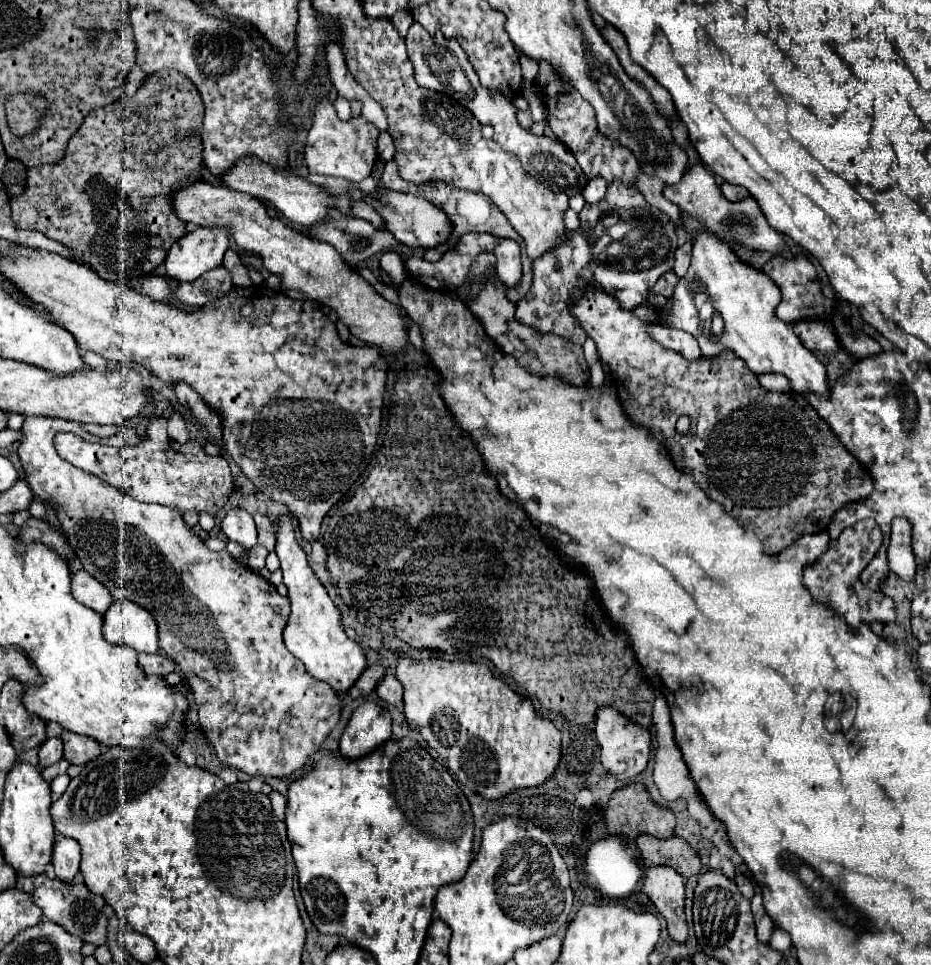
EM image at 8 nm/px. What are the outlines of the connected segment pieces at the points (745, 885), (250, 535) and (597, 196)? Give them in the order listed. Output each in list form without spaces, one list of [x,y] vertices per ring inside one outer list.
[[[737,872],[737,876],[735,876],[735,884],[737,884],[737,888],[741,890],[741,894],[743,894],[747,900],[753,898],[753,882],[751,882],[749,878],[745,878],[745,876],[741,876],[741,874]]]
[[[241,508],[229,510],[229,514],[221,522],[221,530],[225,532],[227,540],[241,544],[245,552],[249,552],[257,544],[257,530],[255,530],[253,516]]]
[[[591,178],[583,188],[583,198],[585,202],[595,204],[605,196],[605,190],[607,190],[607,182],[603,182],[603,178]]]

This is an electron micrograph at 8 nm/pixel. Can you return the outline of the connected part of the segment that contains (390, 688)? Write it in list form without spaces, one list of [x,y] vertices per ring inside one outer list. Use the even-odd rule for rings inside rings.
[[[387,674],[385,678],[383,678],[383,682],[377,686],[377,696],[383,700],[383,702],[387,702],[387,704],[393,704],[395,708],[403,708],[403,686],[401,686],[401,682],[393,676],[393,674]]]

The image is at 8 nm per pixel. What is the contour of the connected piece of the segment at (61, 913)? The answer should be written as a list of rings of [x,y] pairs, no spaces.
[[[47,876],[43,880],[43,884],[39,888],[35,888],[31,898],[51,922],[57,922],[69,934],[79,936],[83,942],[89,942],[95,946],[105,944],[105,934],[107,934],[107,916],[103,914],[105,900],[101,896],[95,896],[93,892],[89,892],[85,884],[65,884],[57,878]]]

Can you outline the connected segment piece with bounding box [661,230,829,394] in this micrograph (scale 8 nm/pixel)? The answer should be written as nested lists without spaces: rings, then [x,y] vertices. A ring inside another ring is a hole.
[[[697,230],[693,236],[689,272],[677,282],[671,300],[661,310],[661,324],[689,332],[699,342],[705,358],[713,358],[715,354],[729,348],[735,352],[735,356],[745,360],[745,364],[755,374],[781,372],[789,378],[791,388],[799,394],[827,394],[829,382],[825,366],[811,350],[801,344],[791,324],[779,322],[779,318],[775,318],[775,306],[779,306],[779,302],[781,292],[775,282],[763,274],[763,270],[741,262],[727,242],[719,240],[707,230]],[[697,296],[707,296],[713,304],[713,310],[723,318],[723,332],[719,336],[711,336],[711,332],[703,328],[697,310]]]

